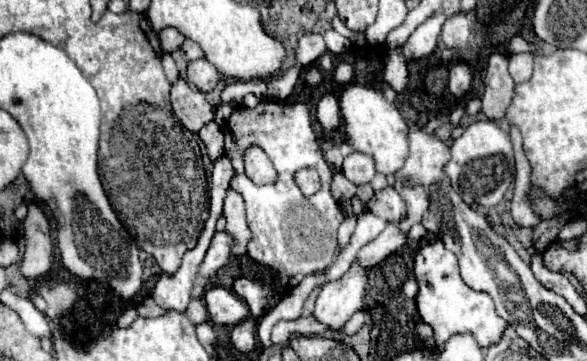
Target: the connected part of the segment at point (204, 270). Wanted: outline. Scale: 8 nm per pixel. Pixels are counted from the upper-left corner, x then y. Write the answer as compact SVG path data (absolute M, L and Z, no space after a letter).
M226 232L214 234L212 244L210 244L210 248L206 252L206 258L202 260L202 264L198 268L198 274L204 276L204 278L210 278L210 276L216 274L218 268L222 268L224 264L228 264L230 256L232 256L230 244L232 244L232 238Z

